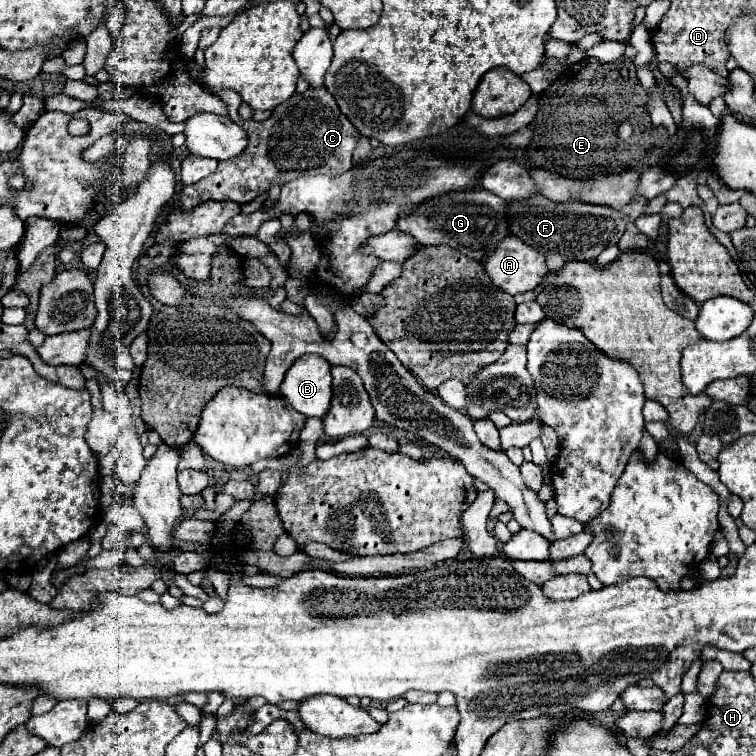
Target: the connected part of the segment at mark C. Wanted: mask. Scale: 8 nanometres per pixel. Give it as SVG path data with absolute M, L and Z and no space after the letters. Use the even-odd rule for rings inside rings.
M220 89L218 95L228 105L228 117L234 119L234 123L238 123L244 131L252 131L248 137L248 147L238 157L218 163L218 169L210 177L198 181L196 185L184 187L178 193L178 211L190 211L206 199L234 199L236 203L244 205L268 193L272 185L284 185L296 179L296 175L324 173L340 177L350 171L352 153L362 135L350 123L350 119L342 115L334 97L326 89L308 89L302 95L294 93L286 103L276 107L266 121L244 121L238 115L238 93L230 89Z

